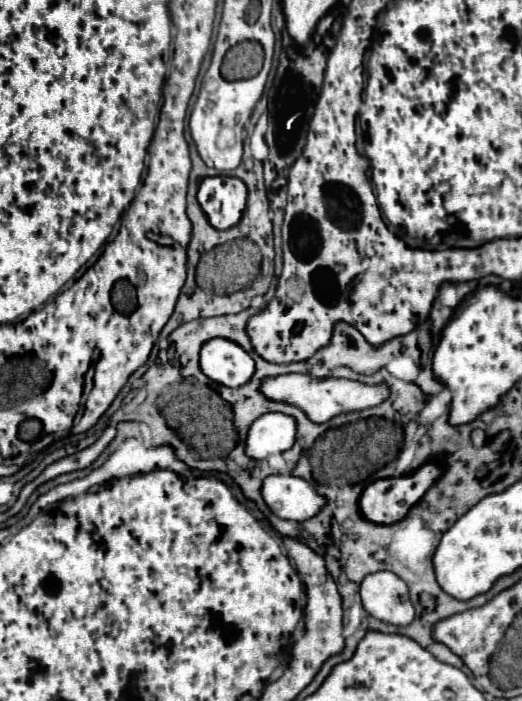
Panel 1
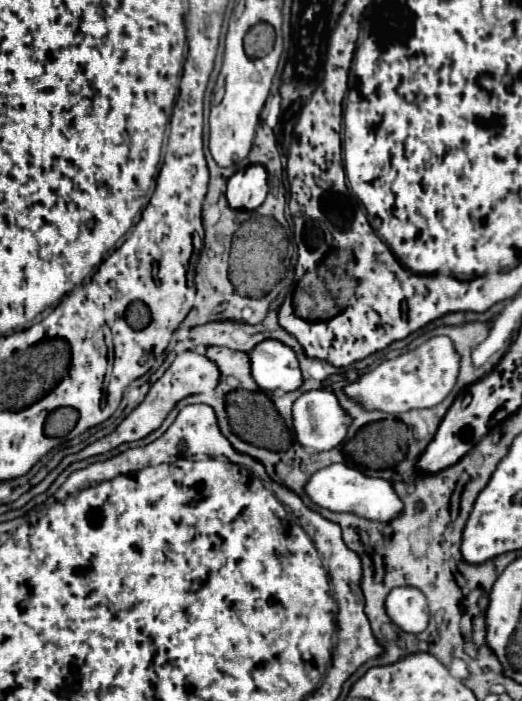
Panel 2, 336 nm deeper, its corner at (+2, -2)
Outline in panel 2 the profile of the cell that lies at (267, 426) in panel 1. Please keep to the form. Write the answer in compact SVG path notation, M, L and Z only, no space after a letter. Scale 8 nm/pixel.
M312 390L312 392L304 392L292 408L294 414L294 436L298 438L298 442L302 442L302 446L310 448L310 450L332 450L338 448L348 434L348 428L352 424L352 416L340 406L340 400L334 392L330 390Z

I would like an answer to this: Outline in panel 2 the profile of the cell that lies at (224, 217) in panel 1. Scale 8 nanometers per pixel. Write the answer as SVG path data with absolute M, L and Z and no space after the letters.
M260 164L240 168L228 182L226 198L236 210L256 210L268 194L268 172Z

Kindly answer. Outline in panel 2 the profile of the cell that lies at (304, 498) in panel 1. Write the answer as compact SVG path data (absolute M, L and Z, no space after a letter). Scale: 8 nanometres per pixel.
M346 462L330 464L318 470L306 484L306 494L322 508L330 508L334 512L350 512L350 514L356 514L374 522L392 522L404 512L404 502L396 494L392 482L384 478L366 476L362 470Z

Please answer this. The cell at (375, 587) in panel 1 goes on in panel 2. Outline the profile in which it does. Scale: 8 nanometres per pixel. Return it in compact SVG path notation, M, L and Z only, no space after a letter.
M414 586L394 588L386 598L386 610L392 622L404 632L418 634L428 626L428 602L424 594Z

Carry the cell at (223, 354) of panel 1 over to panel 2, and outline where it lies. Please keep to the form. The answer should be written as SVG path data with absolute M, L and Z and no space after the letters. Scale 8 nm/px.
M264 340L252 352L252 378L266 392L292 392L302 386L296 352L280 340Z

